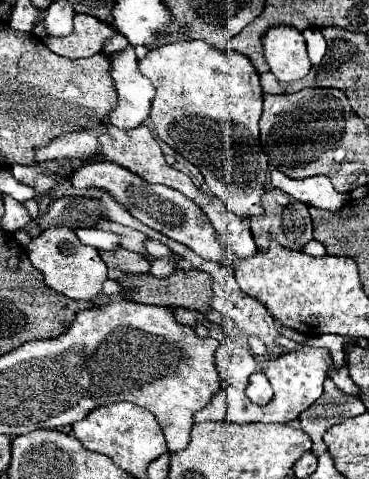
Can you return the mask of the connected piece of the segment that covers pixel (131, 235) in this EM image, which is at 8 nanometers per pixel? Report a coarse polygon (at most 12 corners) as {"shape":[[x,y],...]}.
{"shape":[[101,220],[101,230],[119,234],[125,250],[149,258],[145,236],[111,220]]}

